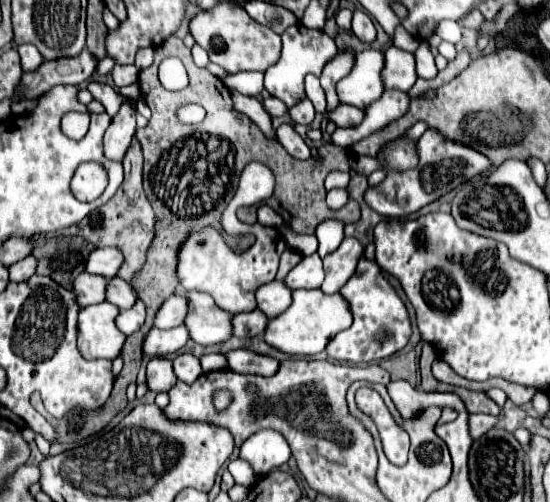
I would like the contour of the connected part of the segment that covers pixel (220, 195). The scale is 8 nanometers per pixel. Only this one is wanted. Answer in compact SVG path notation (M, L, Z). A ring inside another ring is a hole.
M169 36L161 46L155 46L155 62L149 68L139 72L139 88L143 96L147 98L147 106L151 108L149 126L145 130L137 130L137 138L145 154L143 186L157 214L157 234L155 234L153 246L149 248L149 260L145 262L145 270L133 280L133 286L139 292L139 298L147 306L147 320L141 332L135 332L133 336L127 338L123 352L121 352L125 366L121 374L117 376L109 402L105 402L105 406L97 414L95 410L93 412L75 410L73 414L67 414L65 418L53 418L43 408L41 398L37 394L31 396L35 410L41 412L47 418L47 422L57 430L59 434L57 442L79 442L87 436L101 432L127 406L125 390L129 384L137 382L137 372L139 372L141 358L143 358L143 340L145 340L143 334L147 334L153 328L157 310L179 286L177 262L179 262L181 244L189 238L189 234L203 230L207 226L213 226L219 230L219 216L221 216L219 210L223 210L225 204L233 198L239 176L247 162L259 160L273 170L277 186L275 186L271 204L277 212L285 212L281 216L287 216L289 228L293 232L313 234L315 226L327 216L341 220L345 224L359 220L359 204L355 200L349 200L341 210L331 210L325 204L325 188L323 188L325 176L333 170L349 172L345 150L341 150L335 144L325 144L319 148L319 158L313 158L313 156L309 160L289 158L289 154L285 154L283 146L275 138L267 138L245 114L239 114L233 110L231 92L225 88L225 84L217 76L213 76L207 68L195 66L191 58L191 50L177 36ZM161 56L179 56L179 60L187 66L187 74L189 74L187 88L179 92L169 92L161 86L157 78ZM147 86L149 86L149 92L147 92ZM189 102L201 104L207 110L207 116L201 124L183 126L177 122L175 110L179 108L179 104L189 104Z

